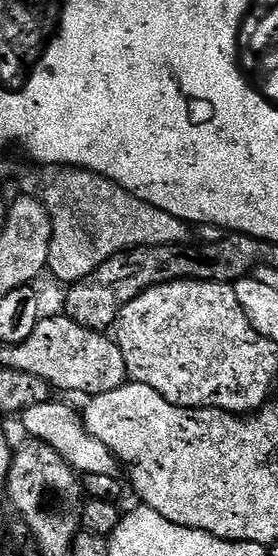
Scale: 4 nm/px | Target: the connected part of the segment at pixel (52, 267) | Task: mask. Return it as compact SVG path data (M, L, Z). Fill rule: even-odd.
M49 168L45 179L29 174L21 182L20 193L36 198L47 208L51 220L51 252L48 273L64 284L82 282L107 259L140 246L185 244L190 241L190 223L171 216L119 188L111 180L80 168Z

